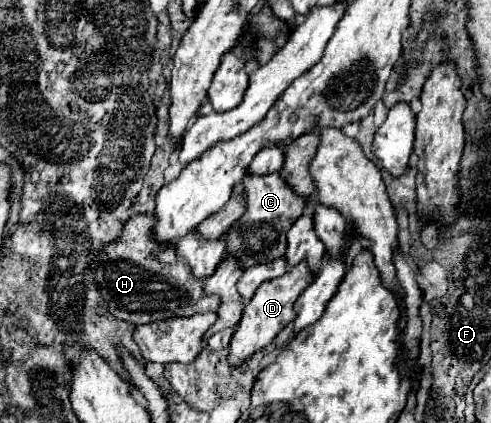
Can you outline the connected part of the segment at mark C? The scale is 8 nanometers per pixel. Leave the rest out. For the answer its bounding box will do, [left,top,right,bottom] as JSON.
[226,147,306,271]

